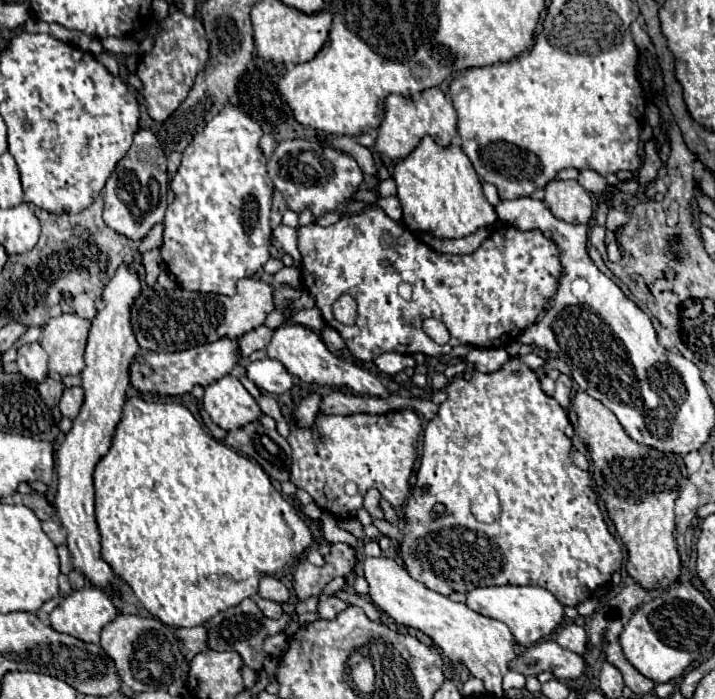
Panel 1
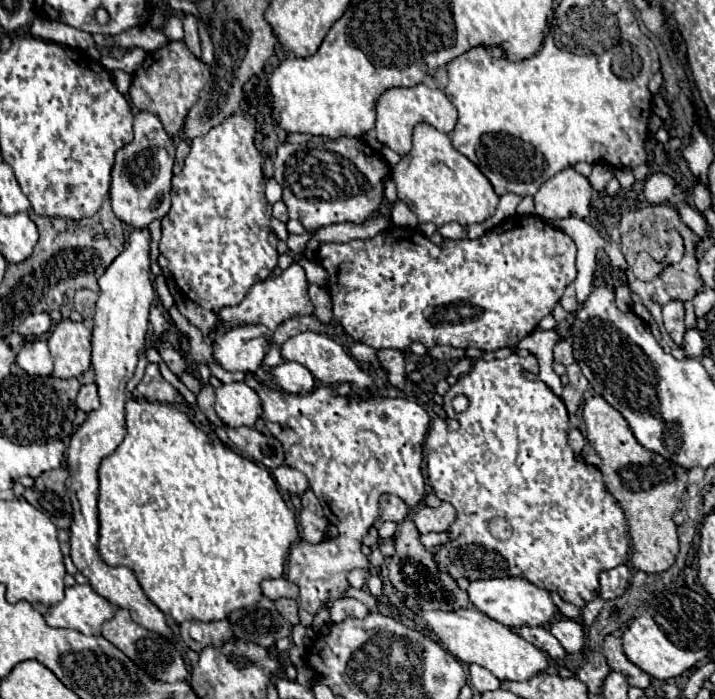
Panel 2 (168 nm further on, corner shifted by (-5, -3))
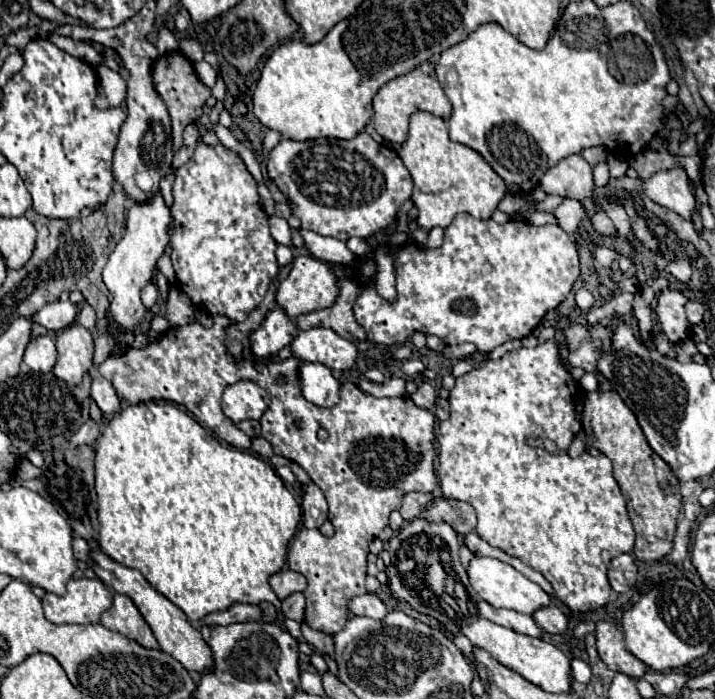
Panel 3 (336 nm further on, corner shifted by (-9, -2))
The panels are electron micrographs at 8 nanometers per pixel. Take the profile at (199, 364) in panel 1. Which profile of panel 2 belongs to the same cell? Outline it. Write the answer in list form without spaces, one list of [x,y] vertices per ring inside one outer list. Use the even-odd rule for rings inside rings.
[[[237,326],[213,342],[213,360],[227,372],[255,372],[269,348],[265,326]]]

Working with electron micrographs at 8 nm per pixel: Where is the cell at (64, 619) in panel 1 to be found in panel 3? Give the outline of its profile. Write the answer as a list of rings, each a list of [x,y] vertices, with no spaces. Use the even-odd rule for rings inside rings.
[[[81,577],[67,583],[63,597],[45,593],[41,603],[51,623],[99,623],[101,613],[113,603],[113,593],[101,579]]]

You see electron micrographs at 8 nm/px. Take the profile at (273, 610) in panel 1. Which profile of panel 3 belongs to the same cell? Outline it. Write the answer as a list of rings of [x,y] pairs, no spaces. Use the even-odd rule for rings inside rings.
[[[293,593],[289,595],[287,599],[281,601],[281,611],[287,619],[293,619],[293,621],[303,621],[303,615],[305,615],[305,597],[303,593]]]

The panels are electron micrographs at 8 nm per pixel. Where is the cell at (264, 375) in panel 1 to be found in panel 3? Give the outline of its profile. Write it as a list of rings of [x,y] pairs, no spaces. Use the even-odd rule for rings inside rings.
[[[321,363],[301,365],[301,385],[303,385],[305,399],[315,405],[333,407],[339,403],[341,383],[333,375],[333,371]]]

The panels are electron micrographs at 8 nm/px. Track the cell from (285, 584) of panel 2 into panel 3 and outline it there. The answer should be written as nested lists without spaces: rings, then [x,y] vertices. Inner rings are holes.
[[[283,569],[283,571],[275,573],[275,575],[271,575],[269,583],[271,583],[273,591],[277,593],[277,597],[281,601],[285,597],[289,597],[291,593],[295,593],[295,591],[305,591],[305,587],[307,587],[305,577],[301,573],[297,573],[297,571],[291,571],[291,569]]]

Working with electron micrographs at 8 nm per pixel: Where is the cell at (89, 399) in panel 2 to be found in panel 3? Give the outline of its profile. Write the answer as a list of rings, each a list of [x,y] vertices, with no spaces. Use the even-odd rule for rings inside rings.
[[[101,375],[93,379],[93,385],[91,385],[91,397],[97,401],[99,409],[105,413],[105,415],[113,415],[115,411],[119,411],[119,405],[121,405],[121,399],[115,391],[115,387],[103,379]]]

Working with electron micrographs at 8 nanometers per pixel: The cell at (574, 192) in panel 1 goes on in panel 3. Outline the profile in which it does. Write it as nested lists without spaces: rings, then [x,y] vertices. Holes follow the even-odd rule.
[[[569,155],[553,165],[539,181],[541,189],[549,195],[571,197],[583,201],[593,195],[593,171],[581,155]]]

